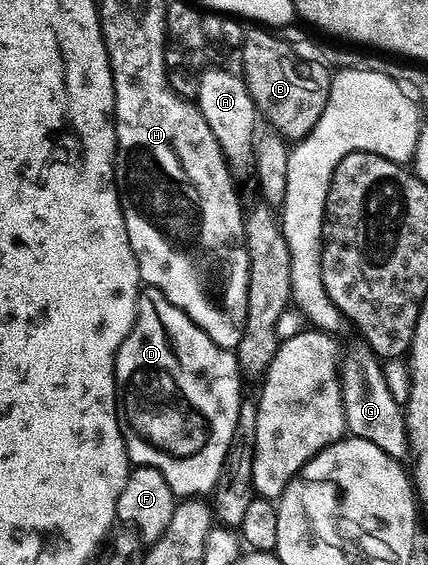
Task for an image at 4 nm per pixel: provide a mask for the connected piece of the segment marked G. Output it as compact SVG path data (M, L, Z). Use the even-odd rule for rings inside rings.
M357 343L340 357L340 382L342 385L342 407L346 420L346 433L351 437L366 439L380 447L388 455L402 459L407 456L406 414L403 406L392 399L388 385L384 383L382 366L370 346Z

